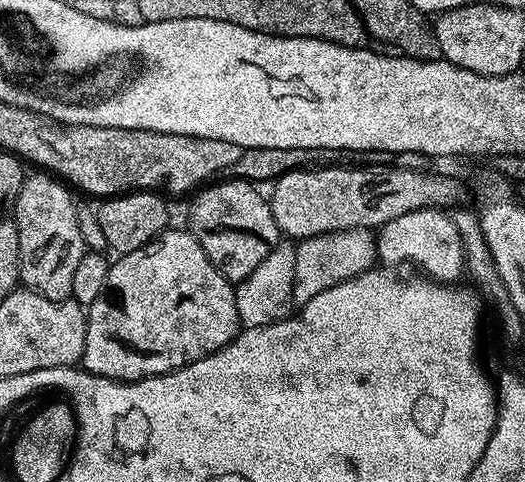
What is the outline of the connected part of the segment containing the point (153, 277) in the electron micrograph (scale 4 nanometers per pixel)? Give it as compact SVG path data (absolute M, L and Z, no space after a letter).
M169 228L152 245L121 254L108 268L104 292L86 310L83 369L113 382L136 382L155 374L170 374L228 346L242 327L233 283L220 275L202 244L187 229Z

